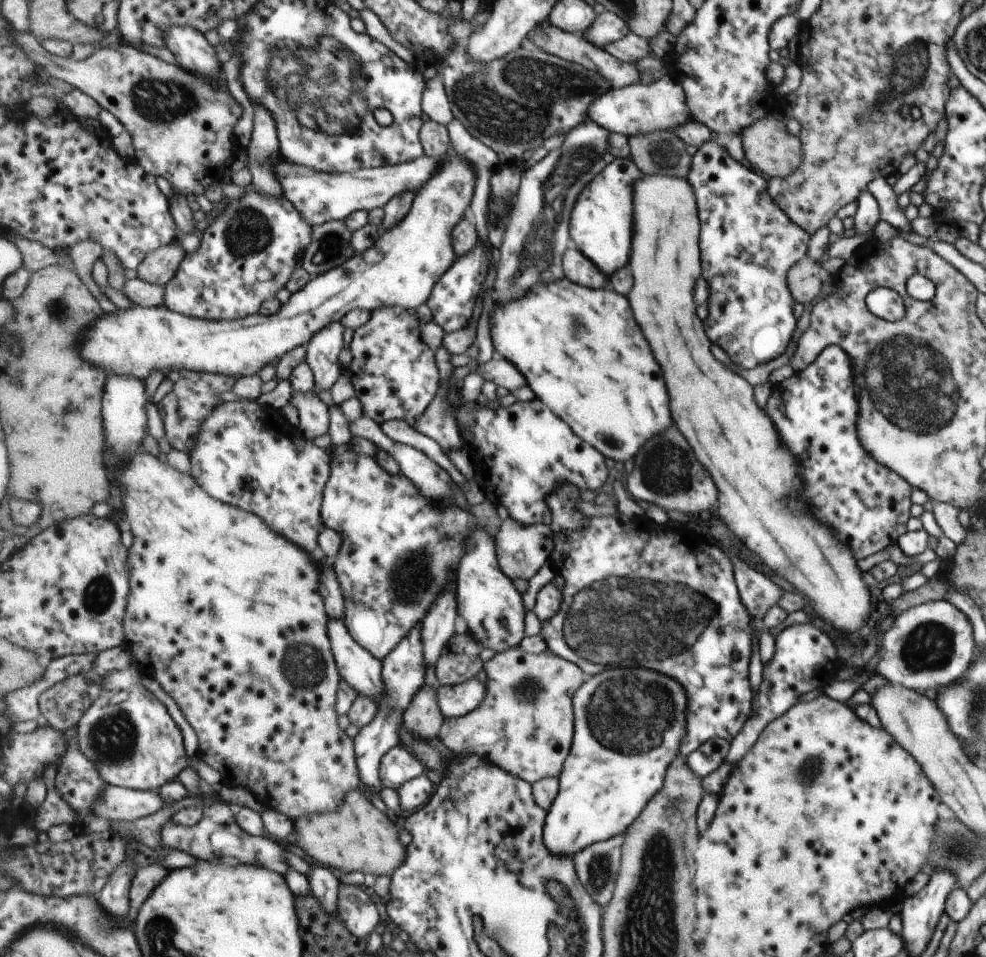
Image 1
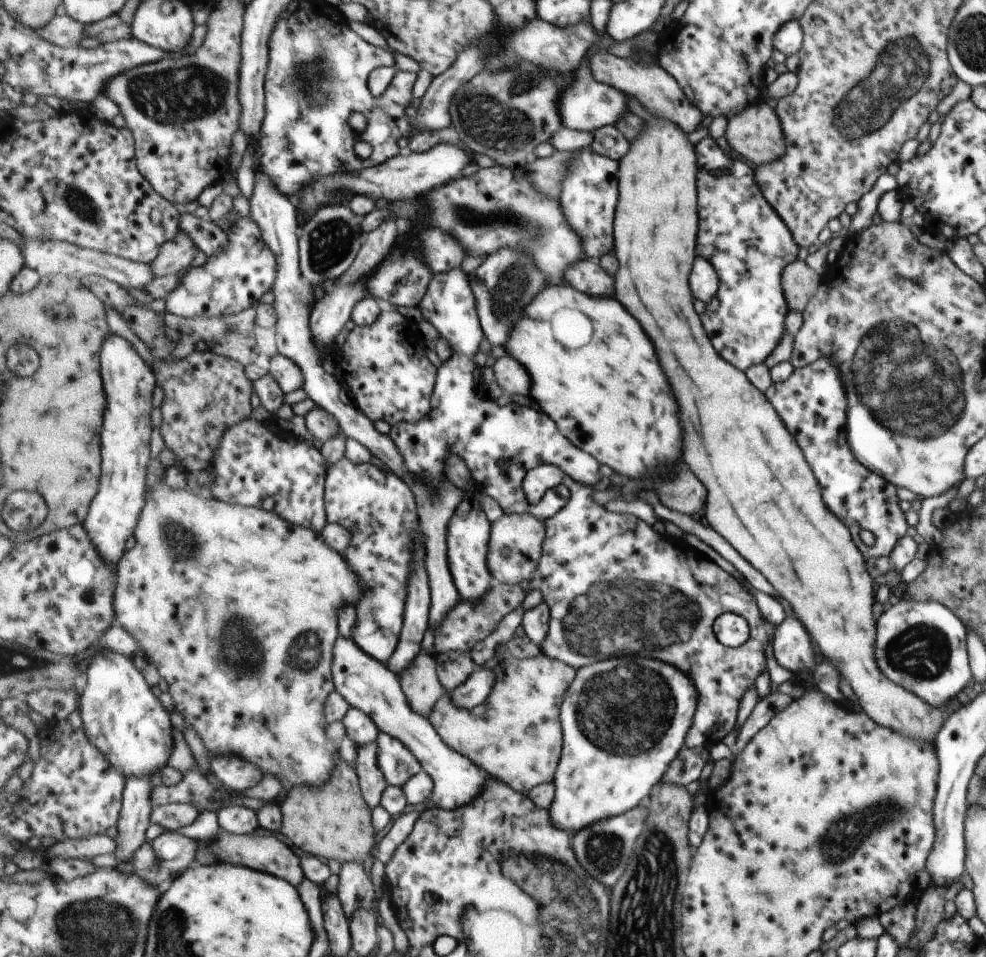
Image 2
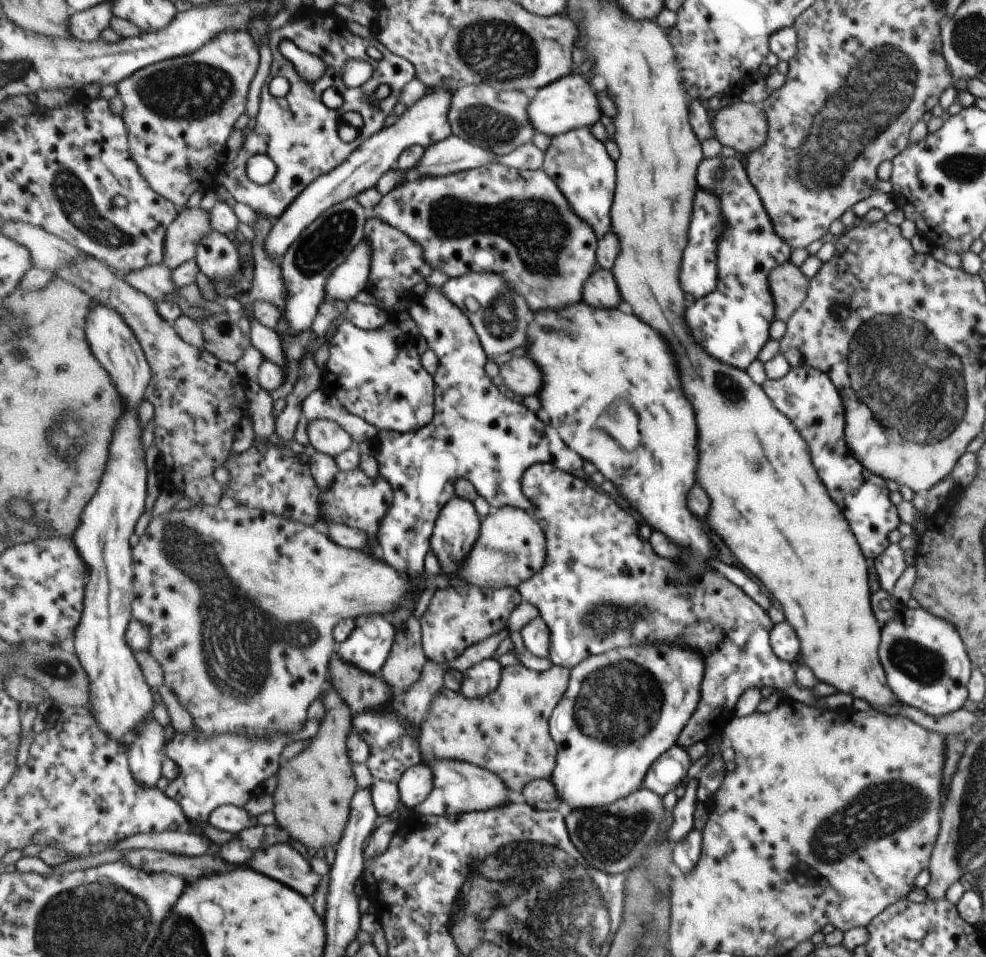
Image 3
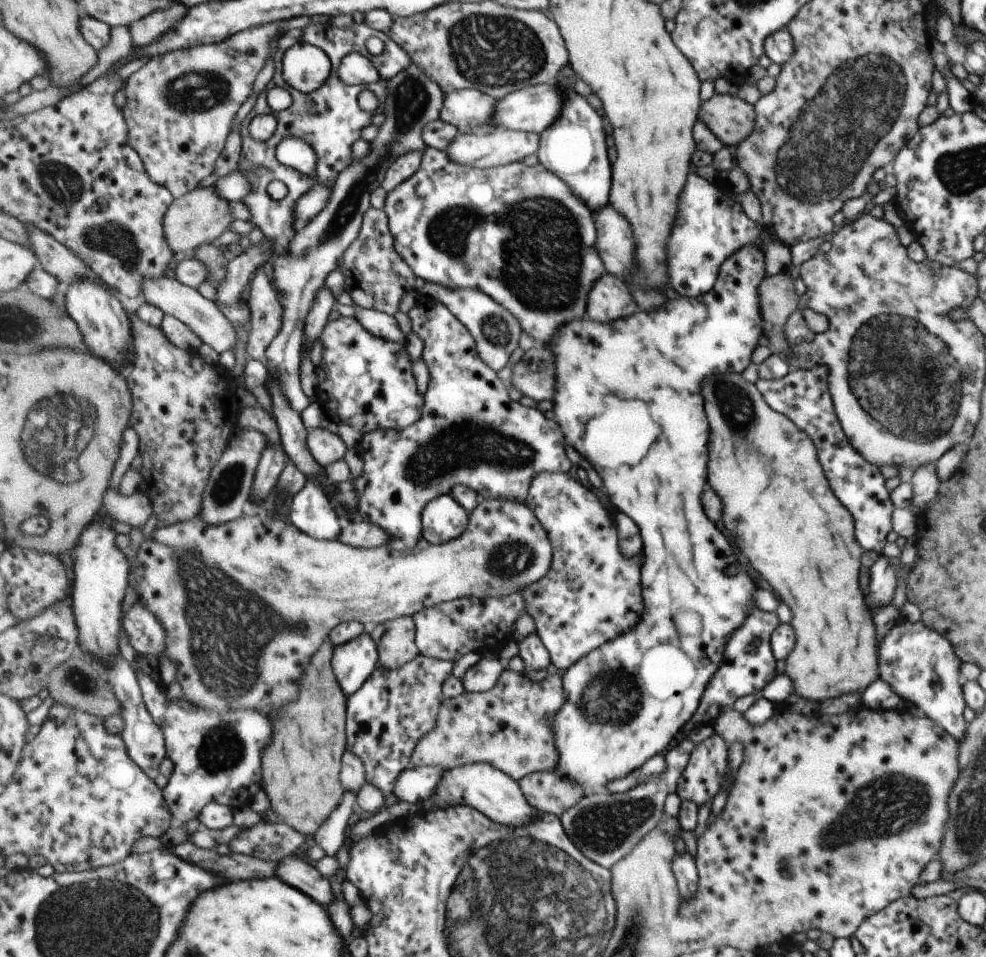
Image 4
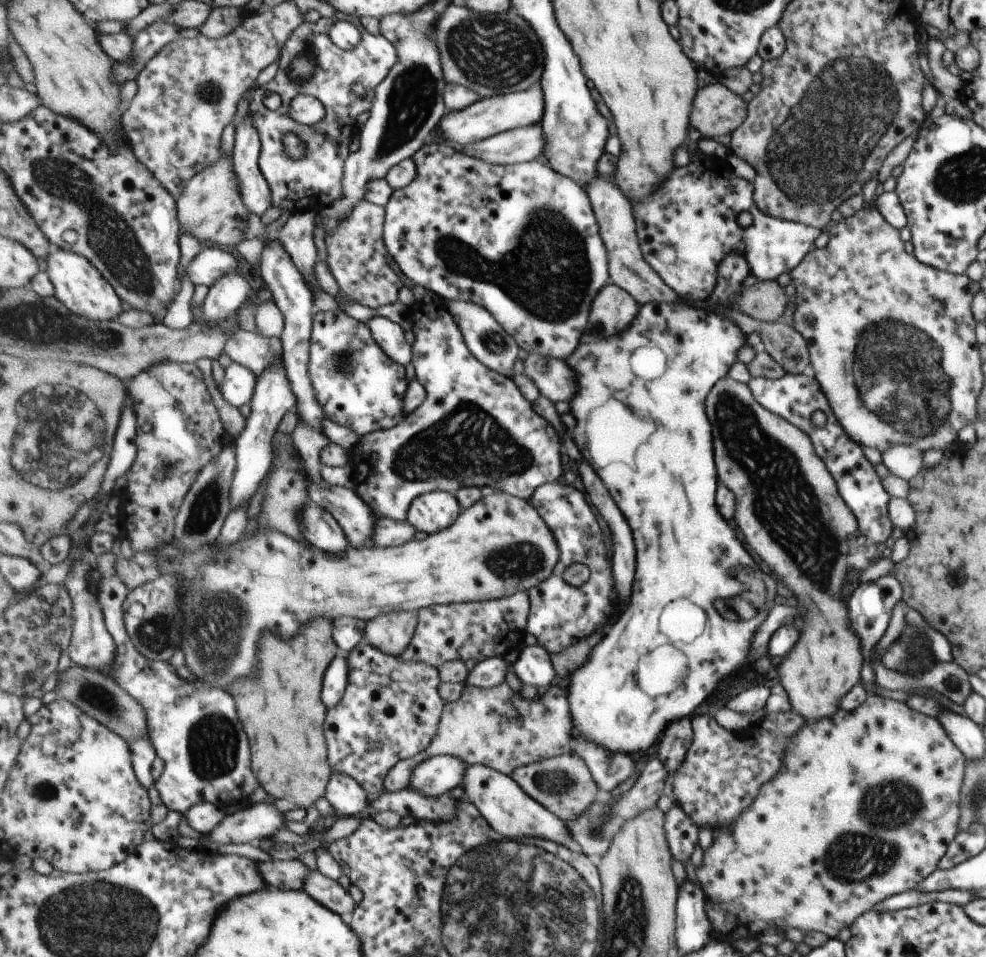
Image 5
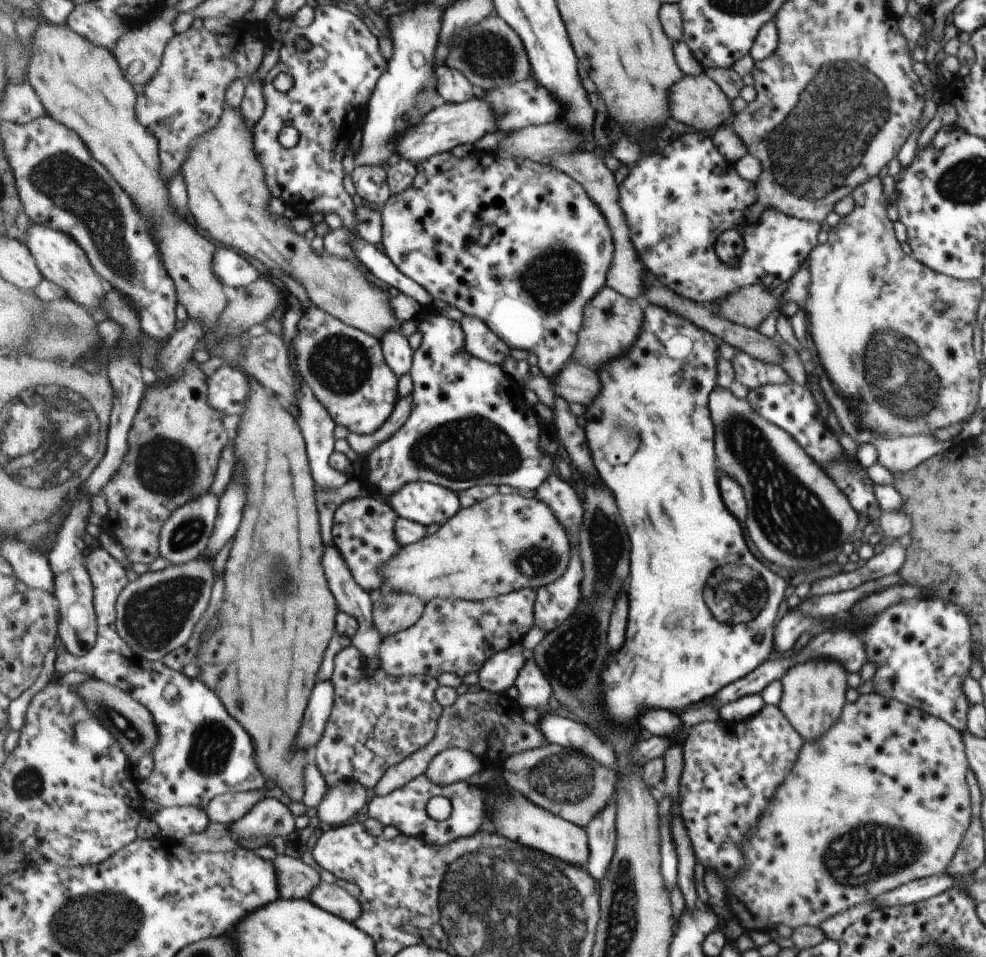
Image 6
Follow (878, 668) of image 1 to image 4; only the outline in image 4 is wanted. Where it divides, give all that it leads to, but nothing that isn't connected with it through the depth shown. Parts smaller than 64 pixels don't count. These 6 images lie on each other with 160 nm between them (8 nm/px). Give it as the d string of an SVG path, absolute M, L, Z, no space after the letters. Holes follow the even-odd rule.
M920 620L914 623L897 622L880 640L883 652L880 659L880 679L903 702L911 702L918 713L936 722L954 739L960 741L967 730L961 712L966 704L959 684L959 660L953 654L948 639L926 627Z

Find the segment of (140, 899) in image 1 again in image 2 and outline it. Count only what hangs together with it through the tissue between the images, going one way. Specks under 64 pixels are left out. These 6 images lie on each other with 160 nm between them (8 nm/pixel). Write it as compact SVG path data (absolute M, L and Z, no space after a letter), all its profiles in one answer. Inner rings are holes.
M167 833L159 835L152 841L157 855L154 869L143 875L153 887L165 890L171 880L193 866L199 850L199 842L183 834Z

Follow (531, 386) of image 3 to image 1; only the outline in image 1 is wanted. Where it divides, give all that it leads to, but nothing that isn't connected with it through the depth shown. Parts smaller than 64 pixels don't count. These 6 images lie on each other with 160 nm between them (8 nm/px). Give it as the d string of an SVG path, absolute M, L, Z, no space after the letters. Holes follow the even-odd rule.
M494 355L493 358L477 368L477 372L485 381L504 387L509 393L522 386L528 386L528 380L505 358Z

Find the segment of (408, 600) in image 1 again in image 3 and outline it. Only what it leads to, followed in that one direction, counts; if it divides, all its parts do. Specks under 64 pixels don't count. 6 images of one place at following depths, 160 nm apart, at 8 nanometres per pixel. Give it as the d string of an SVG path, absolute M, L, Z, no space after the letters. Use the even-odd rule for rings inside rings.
M359 467L351 472L339 471L336 482L333 482L330 491L322 494L324 514L328 522L343 523L364 530L368 534L368 545L363 551L373 556L373 552L380 546L378 534L380 533L381 521L394 503L395 493L393 485L381 474L369 477ZM368 614L355 619L352 636L335 646L338 655L361 670L381 675L396 641L396 625L383 614Z

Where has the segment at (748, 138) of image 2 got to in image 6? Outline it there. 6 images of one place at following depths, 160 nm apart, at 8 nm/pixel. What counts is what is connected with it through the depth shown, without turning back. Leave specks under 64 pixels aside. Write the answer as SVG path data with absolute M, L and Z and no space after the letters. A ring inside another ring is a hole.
M703 72L697 76L685 75L681 77L680 81L673 84L669 100L671 100L669 112L677 122L682 122L688 130L701 131L706 134L710 134L717 128L729 123L733 114L730 107L731 100Z

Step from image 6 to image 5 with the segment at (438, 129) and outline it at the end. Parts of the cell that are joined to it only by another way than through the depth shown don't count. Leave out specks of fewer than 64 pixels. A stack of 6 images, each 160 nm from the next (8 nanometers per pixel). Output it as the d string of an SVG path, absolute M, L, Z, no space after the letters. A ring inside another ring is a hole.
M535 84L533 87L516 93L497 95L477 101L462 111L447 111L445 118L437 126L446 136L446 142L453 141L465 145L484 141L486 138L509 132L516 128L541 124L545 112L544 90Z

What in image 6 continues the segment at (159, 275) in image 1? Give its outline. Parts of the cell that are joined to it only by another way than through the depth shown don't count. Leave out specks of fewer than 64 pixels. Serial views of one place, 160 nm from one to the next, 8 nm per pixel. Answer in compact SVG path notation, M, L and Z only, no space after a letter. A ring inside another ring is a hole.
M227 106L219 124L194 144L192 153L183 166L181 173L187 190L188 210L191 210L197 226L207 230L213 240L252 256L267 267L281 269L283 274L291 276L307 290L311 302L343 322L381 340L393 326L397 328L401 325L395 320L395 314L391 310L391 296L370 280L371 272L363 264L353 263L352 260L330 255L325 251L321 255L315 254L310 241L297 234L288 225L289 220L279 218L269 210L272 190L268 187L267 175L256 151L255 134L244 120L247 119L240 108Z

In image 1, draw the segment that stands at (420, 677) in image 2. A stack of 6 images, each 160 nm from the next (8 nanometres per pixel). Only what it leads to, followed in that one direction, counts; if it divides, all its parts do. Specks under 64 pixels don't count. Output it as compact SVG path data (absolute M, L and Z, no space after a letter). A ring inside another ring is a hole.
M425 684L421 692L413 698L409 709L404 715L404 724L413 730L419 738L439 740L441 726L444 726L444 715L441 713L439 702L439 688L432 688Z

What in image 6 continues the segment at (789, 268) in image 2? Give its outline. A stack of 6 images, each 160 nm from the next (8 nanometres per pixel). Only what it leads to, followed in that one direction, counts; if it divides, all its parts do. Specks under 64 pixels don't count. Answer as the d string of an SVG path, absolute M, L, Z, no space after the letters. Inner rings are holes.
M749 285L729 294L719 306L719 314L732 323L757 329L767 314L777 308L777 298L763 285Z

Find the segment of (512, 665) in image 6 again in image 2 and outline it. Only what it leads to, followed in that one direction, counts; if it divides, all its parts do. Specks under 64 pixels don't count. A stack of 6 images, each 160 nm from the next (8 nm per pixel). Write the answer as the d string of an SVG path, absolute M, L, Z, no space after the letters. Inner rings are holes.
M478 667L464 683L449 694L458 707L471 710L488 700L495 685L495 670Z

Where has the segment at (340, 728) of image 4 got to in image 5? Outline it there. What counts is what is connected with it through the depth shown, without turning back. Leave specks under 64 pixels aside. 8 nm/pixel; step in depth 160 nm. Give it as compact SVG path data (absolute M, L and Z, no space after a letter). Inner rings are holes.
M329 619L313 620L291 642L283 642L267 632L261 642L261 678L243 678L233 684L241 720L245 722L245 730L249 730L249 738L253 742L252 769L260 779L260 786L274 799L285 798L304 810L316 808L316 802L326 796L334 773L325 734L329 708L322 697L326 670L339 652L332 628L333 623Z

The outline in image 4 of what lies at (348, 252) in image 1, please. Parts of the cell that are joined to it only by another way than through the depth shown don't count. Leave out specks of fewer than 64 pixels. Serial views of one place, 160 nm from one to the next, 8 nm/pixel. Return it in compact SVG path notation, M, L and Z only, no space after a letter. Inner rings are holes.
M412 65L387 82L388 95L382 111L385 120L372 142L372 153L355 161L337 179L329 204L311 222L305 224L292 238L286 253L271 262L274 270L273 284L284 306L284 321L275 340L266 350L269 383L281 385L291 406L303 412L312 403L301 386L301 357L304 350L304 328L319 291L331 272L339 270L345 253L357 240L366 212L372 207L371 193L382 186L387 169L400 156L411 151L424 151L427 146L422 132L430 122L440 119L445 94L420 65Z

